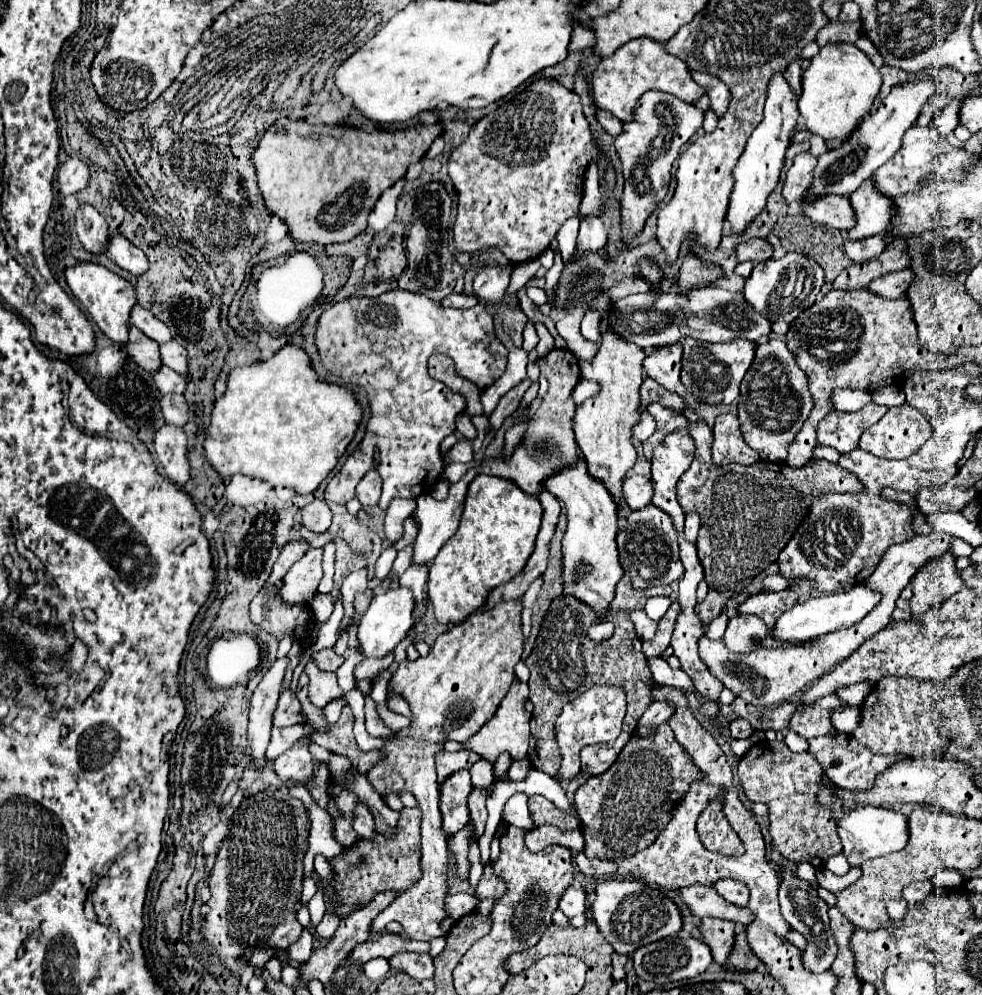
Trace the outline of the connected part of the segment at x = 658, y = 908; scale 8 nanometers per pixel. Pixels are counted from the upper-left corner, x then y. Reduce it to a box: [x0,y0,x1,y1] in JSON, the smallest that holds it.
[591,879,681,955]

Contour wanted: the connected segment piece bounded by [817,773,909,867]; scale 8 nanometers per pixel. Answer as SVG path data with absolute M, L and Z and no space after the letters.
M823 774L823 787L817 793L817 799L821 805L827 805L831 813L837 819L837 831L843 843L843 855L847 857L851 867L861 867L865 861L871 861L875 857L883 857L895 851L901 851L907 845L909 831L907 831L907 815L895 809L887 807L859 807L853 811L845 811L838 806L838 799L833 791L833 784L827 775Z

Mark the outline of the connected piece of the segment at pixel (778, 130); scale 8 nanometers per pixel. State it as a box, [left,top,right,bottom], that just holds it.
[725,67,799,233]

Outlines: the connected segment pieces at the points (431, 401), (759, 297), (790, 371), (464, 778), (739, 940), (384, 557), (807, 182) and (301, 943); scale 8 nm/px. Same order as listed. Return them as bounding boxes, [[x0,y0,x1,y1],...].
[[315,289,509,511],[743,251,825,321],[737,335,813,461],[439,769,473,835],[727,933,759,971],[375,547,397,579],[783,151,819,203],[285,929,313,963]]

